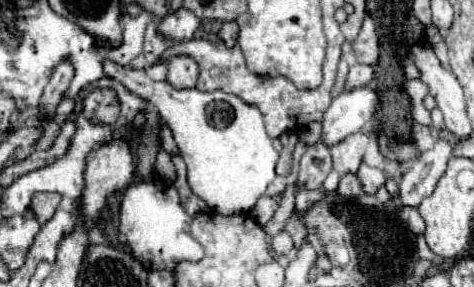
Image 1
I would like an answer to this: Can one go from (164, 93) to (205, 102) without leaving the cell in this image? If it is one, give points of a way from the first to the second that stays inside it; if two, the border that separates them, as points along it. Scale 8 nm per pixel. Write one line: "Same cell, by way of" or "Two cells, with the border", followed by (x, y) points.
Same cell, by way of (173, 105)

